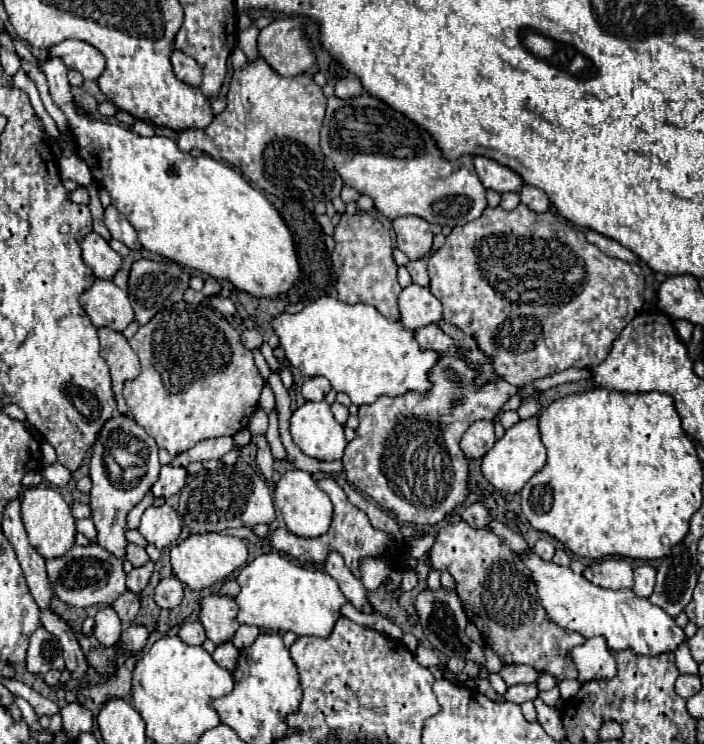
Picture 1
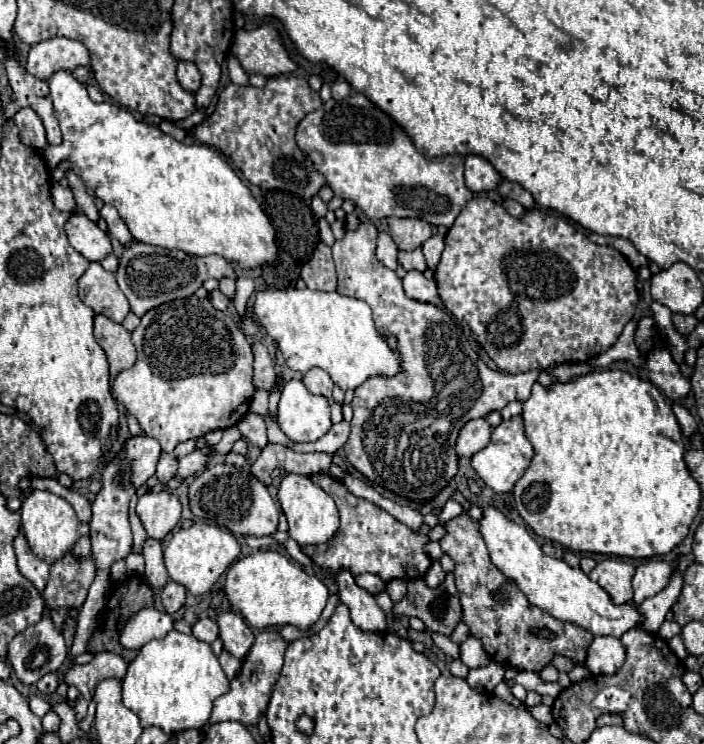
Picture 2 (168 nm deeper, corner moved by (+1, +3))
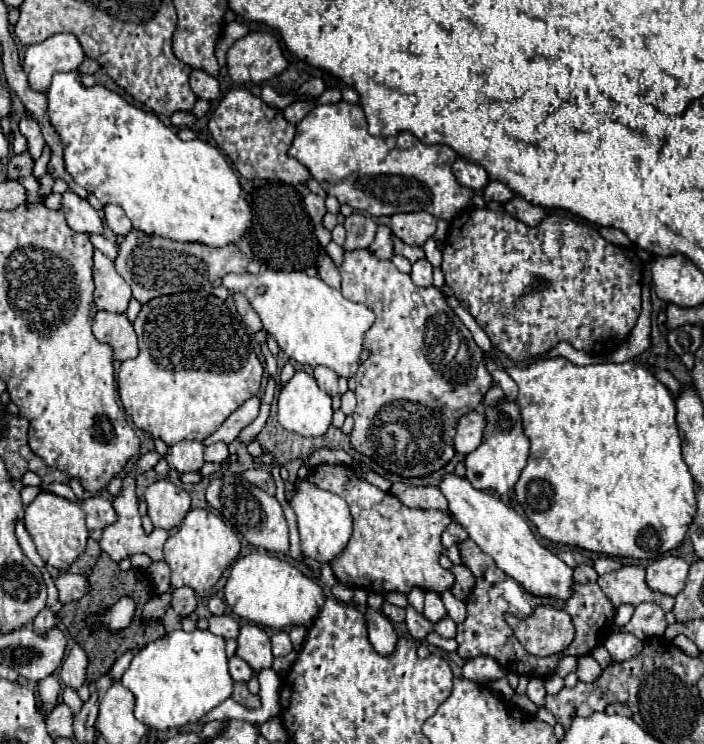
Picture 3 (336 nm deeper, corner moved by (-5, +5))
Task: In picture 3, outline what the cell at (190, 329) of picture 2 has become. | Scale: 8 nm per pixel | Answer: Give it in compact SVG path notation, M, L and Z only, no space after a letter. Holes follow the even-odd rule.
M187 291L151 299L143 305L133 325L141 351L135 359L121 363L117 373L117 389L125 411L141 431L163 439L167 445L183 439L203 441L235 409L259 393L263 365L253 351L245 325L213 293Z

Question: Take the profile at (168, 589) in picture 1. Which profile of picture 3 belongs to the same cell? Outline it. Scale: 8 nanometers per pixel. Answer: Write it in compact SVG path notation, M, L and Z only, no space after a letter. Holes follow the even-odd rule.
M179 587L179 589L173 589L171 591L171 607L175 609L177 615L185 617L189 613L195 611L195 591L191 587Z

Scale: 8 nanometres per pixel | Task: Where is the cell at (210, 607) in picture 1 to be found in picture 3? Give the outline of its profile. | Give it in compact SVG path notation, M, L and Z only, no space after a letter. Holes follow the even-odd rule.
M243 625L239 629L239 637L237 637L237 655L249 663L249 667L257 673L265 667L271 667L273 661L273 653L271 653L271 643L269 643L269 635L257 627L257 625Z

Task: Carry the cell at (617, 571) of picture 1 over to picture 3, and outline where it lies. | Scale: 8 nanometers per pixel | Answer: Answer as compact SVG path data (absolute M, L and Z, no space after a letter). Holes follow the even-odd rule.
M623 565L621 569L601 575L597 583L615 607L619 607L623 603L639 605L643 601L655 601L663 607L665 613L669 613L669 611L673 611L673 605L675 605L673 597L659 595L647 587L645 569L639 565Z

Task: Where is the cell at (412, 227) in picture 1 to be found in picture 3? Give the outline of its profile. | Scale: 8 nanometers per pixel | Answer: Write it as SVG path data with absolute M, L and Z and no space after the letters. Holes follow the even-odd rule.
M425 211L419 213L397 213L391 217L391 231L407 245L421 247L437 227L437 219Z

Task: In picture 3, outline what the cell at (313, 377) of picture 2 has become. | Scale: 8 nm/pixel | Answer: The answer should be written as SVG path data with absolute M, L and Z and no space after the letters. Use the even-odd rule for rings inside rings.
M315 367L315 369L313 369L313 377L315 377L317 385L319 385L325 393L329 393L331 397L337 395L337 375L335 375L335 371L331 371L331 369L327 369L327 367Z

